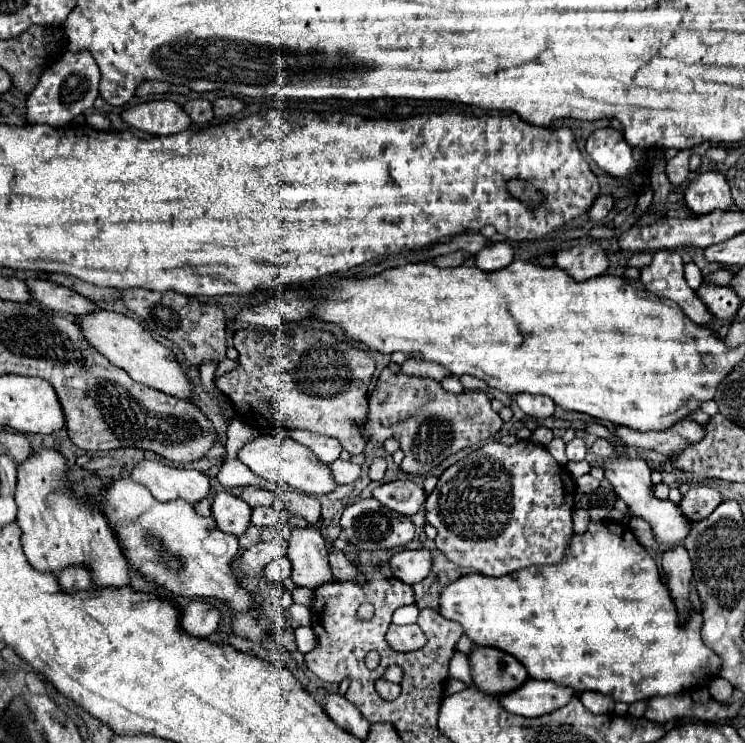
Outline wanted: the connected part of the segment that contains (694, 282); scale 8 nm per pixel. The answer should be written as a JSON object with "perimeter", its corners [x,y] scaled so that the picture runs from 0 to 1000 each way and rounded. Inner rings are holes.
{"perimeter":[[[930,351],[919,357],[919,376],[922,376],[922,381],[925,381],[928,389],[936,389],[936,386],[944,381],[941,365],[938,365],[938,359],[936,359]]]}

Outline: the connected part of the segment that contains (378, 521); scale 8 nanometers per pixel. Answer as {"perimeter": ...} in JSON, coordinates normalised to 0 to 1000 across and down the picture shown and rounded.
{"perimeter":[[[501,669],[498,672],[485,672],[474,680],[468,680],[458,693],[458,712],[460,712],[468,734],[479,742],[506,742],[506,739],[544,736],[557,720],[557,707],[544,693],[536,693],[536,690],[509,680],[509,674],[503,674]]]}

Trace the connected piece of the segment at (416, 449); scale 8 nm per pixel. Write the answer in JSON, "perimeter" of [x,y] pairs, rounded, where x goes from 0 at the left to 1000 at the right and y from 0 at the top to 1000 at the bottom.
{"perimeter":[[[514,497],[509,505],[509,513],[506,513],[506,521],[495,534],[493,564],[482,575],[482,580],[490,591],[490,596],[501,596],[503,602],[514,599],[519,591],[533,591],[538,599],[538,607],[544,610],[538,634],[549,637],[554,642],[573,642],[592,620],[616,610],[624,602],[632,602],[638,596],[664,588],[672,575],[675,575],[672,561],[659,550],[656,534],[646,526],[621,526],[616,532],[608,532],[608,529],[589,524],[587,513],[546,507],[541,502],[525,502],[522,497]]]}

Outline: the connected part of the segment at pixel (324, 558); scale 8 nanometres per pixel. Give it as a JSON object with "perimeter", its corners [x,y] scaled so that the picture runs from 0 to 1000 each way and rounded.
{"perimeter":[[[420,709],[393,712],[388,728],[388,752],[393,758],[391,779],[399,790],[423,795],[426,790],[447,782],[447,771],[442,766],[442,742],[431,717]]]}

